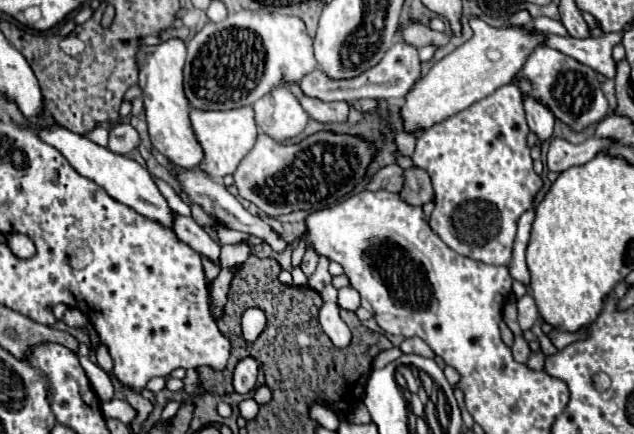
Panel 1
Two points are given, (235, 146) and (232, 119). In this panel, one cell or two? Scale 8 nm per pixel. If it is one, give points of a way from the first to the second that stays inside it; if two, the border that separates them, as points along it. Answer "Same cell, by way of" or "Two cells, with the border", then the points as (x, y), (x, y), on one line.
Same cell, by way of (230, 132)

